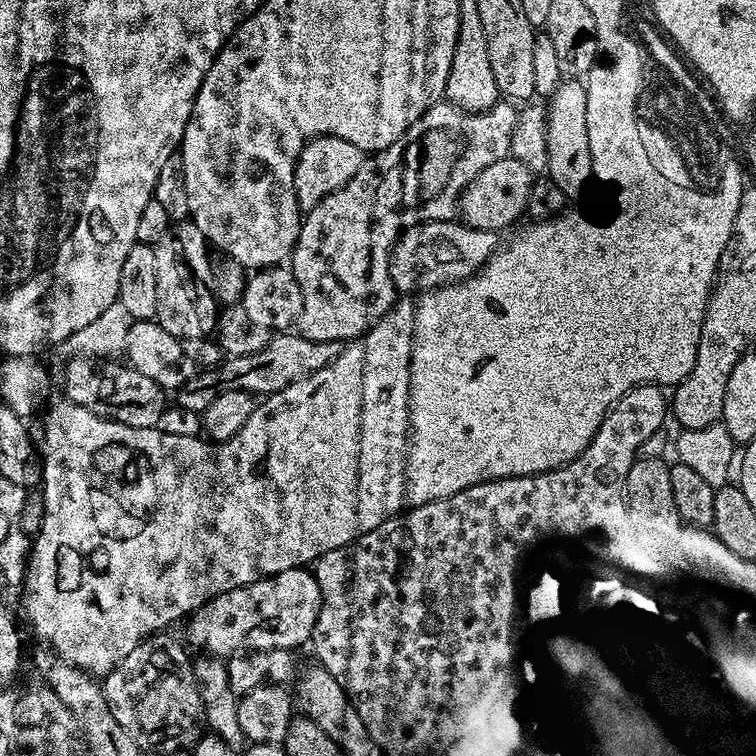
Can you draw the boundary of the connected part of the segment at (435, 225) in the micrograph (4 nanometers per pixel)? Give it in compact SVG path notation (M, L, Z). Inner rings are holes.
M455 219L427 220L425 224L416 224L406 229L396 240L390 254L390 278L394 282L397 293L400 294L419 294L428 288L457 284L460 280L473 276L491 258L497 247L497 233L483 232Z

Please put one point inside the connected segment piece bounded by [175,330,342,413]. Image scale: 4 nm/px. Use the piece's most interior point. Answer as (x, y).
(289, 356)

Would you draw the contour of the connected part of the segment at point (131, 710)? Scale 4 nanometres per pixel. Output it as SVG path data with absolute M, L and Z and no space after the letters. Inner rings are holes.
M169 634L148 636L141 644L134 646L122 662L114 666L107 676L103 677L102 687L106 706L110 706L110 714L114 714L118 726L138 742L145 754L152 752L180 752L191 749L202 735L202 713L200 711L200 695L198 682L192 673L192 660L184 653L185 645Z

